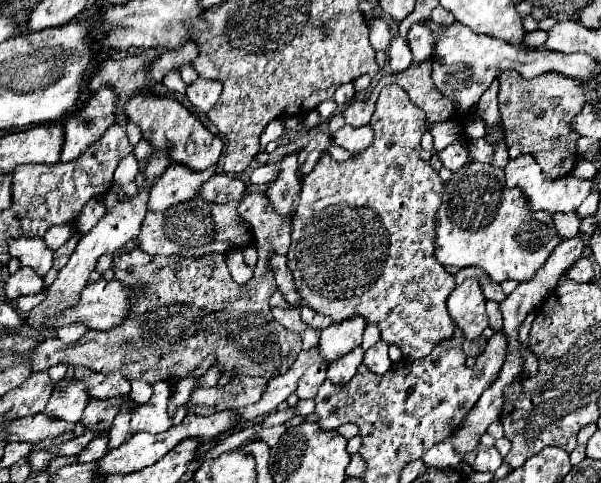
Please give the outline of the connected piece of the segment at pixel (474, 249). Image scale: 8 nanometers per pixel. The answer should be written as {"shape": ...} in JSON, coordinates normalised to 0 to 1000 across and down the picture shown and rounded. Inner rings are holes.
{"shape":[[[777,337],[740,379],[734,429],[724,445],[724,532],[737,549],[800,553],[820,582],[880,582],[930,507],[917,445],[880,437],[867,395],[837,387],[837,350],[810,337]]]}

